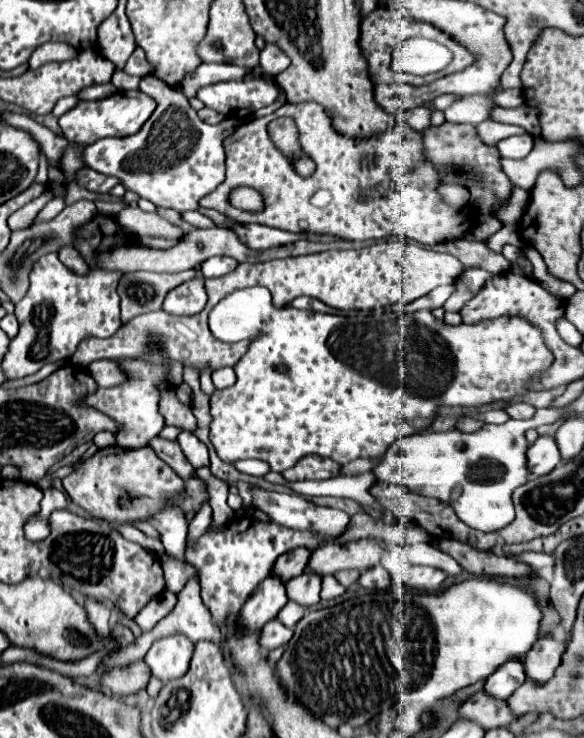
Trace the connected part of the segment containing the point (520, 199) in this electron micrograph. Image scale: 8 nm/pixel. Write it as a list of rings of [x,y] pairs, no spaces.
[[[512,186],[512,192],[510,196],[506,198],[506,202],[494,212],[494,216],[504,224],[504,226],[514,226],[520,216],[524,214],[526,206],[528,206],[528,200],[530,200],[530,194],[520,188],[520,186]]]

